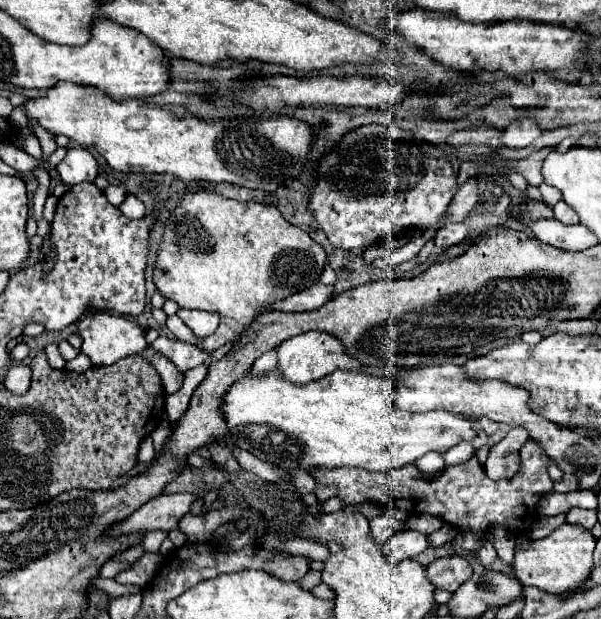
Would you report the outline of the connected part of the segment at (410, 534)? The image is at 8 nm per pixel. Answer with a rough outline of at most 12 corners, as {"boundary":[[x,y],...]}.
{"boundary":[[406,529],[382,551],[390,563],[412,559],[430,547],[428,535]]}

